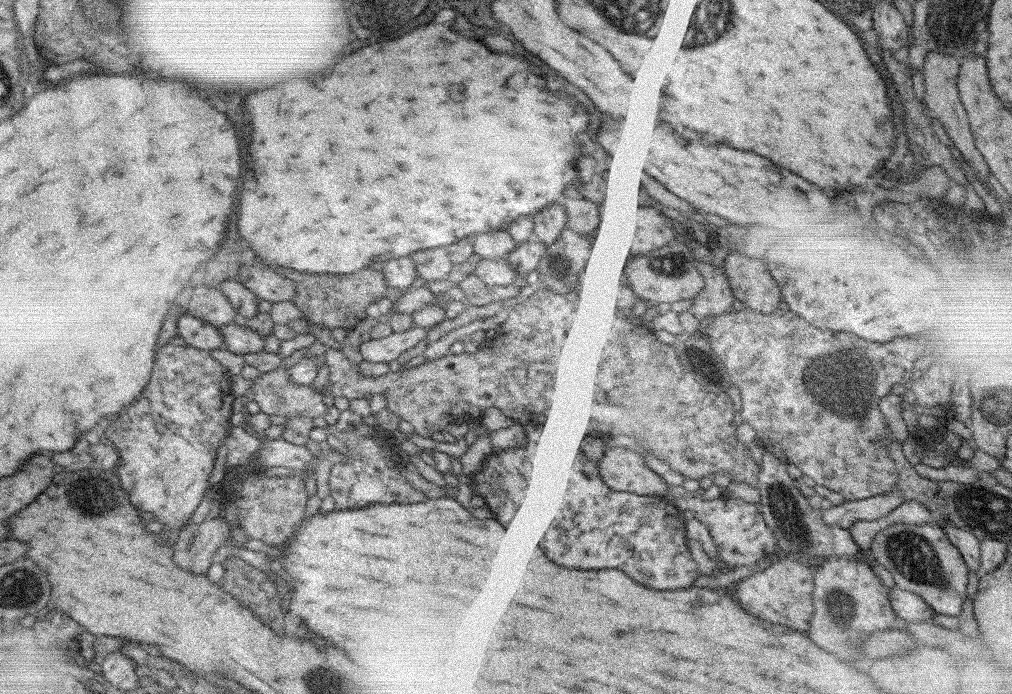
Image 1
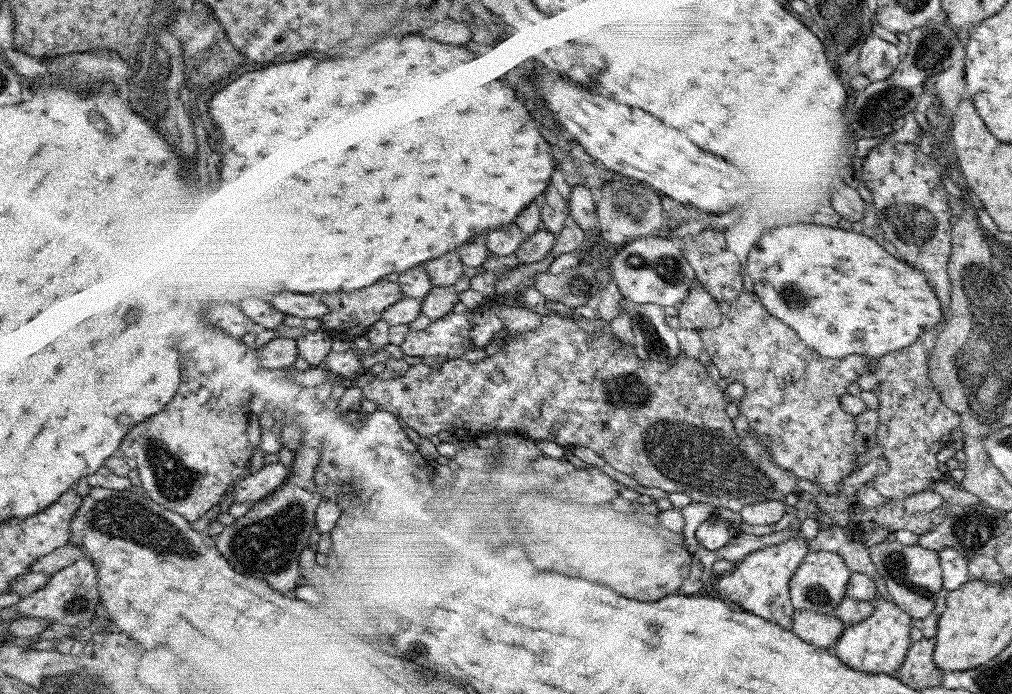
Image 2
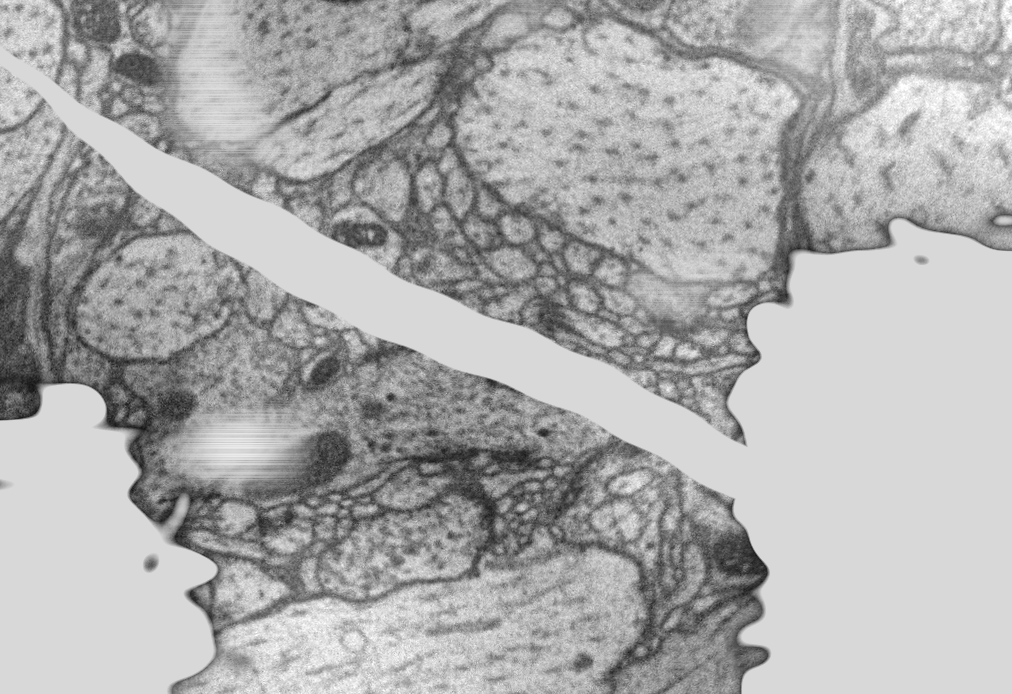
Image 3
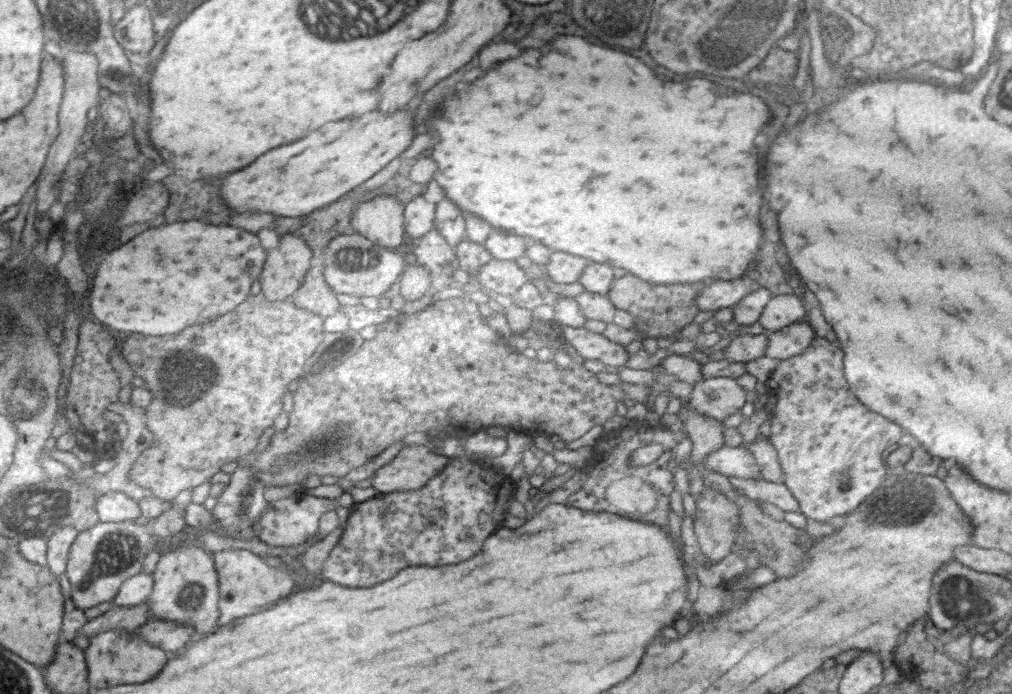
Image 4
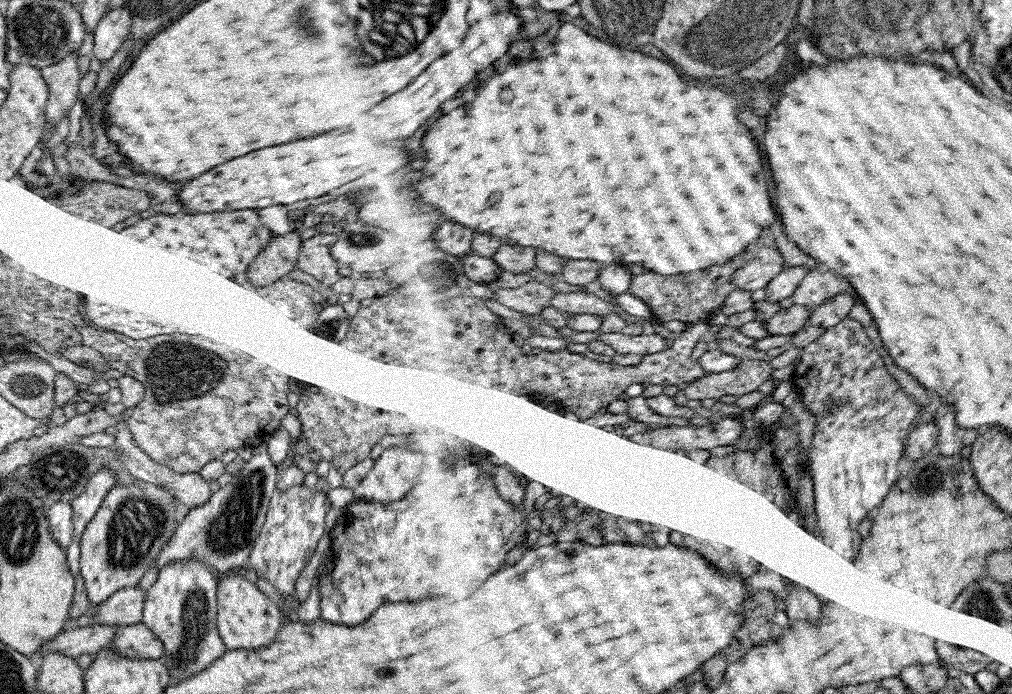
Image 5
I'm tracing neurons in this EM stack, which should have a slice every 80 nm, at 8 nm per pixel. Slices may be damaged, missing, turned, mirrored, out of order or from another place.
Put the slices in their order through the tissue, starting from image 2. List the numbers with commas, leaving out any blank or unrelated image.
2, 3, 4, 1, 5

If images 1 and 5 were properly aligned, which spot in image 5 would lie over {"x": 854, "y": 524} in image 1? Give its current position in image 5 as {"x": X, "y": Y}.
{"x": 185, "y": 503}

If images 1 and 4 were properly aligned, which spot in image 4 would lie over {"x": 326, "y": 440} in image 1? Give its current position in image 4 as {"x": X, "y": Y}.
{"x": 671, "y": 445}

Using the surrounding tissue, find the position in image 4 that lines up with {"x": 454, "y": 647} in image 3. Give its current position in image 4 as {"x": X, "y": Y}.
{"x": 462, "y": 630}

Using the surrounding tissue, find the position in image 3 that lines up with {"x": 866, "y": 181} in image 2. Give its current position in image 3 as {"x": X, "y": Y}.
{"x": 163, "y": 142}

